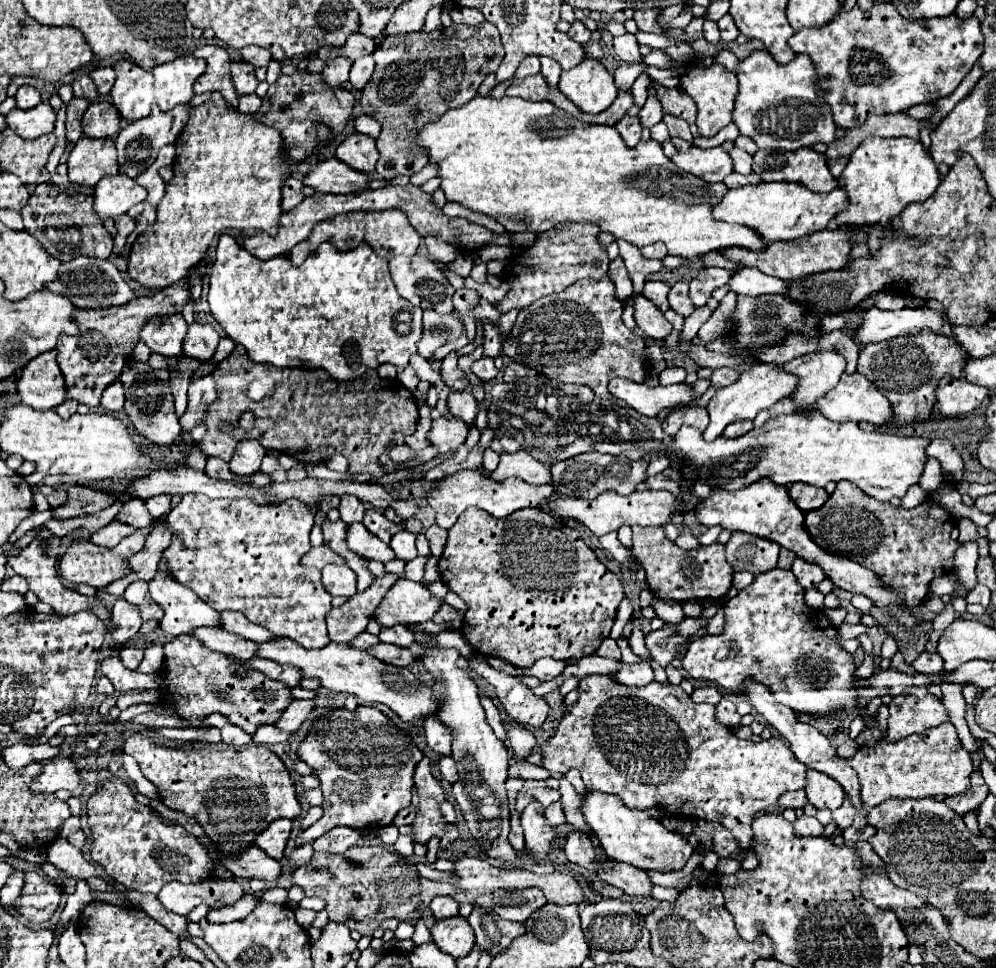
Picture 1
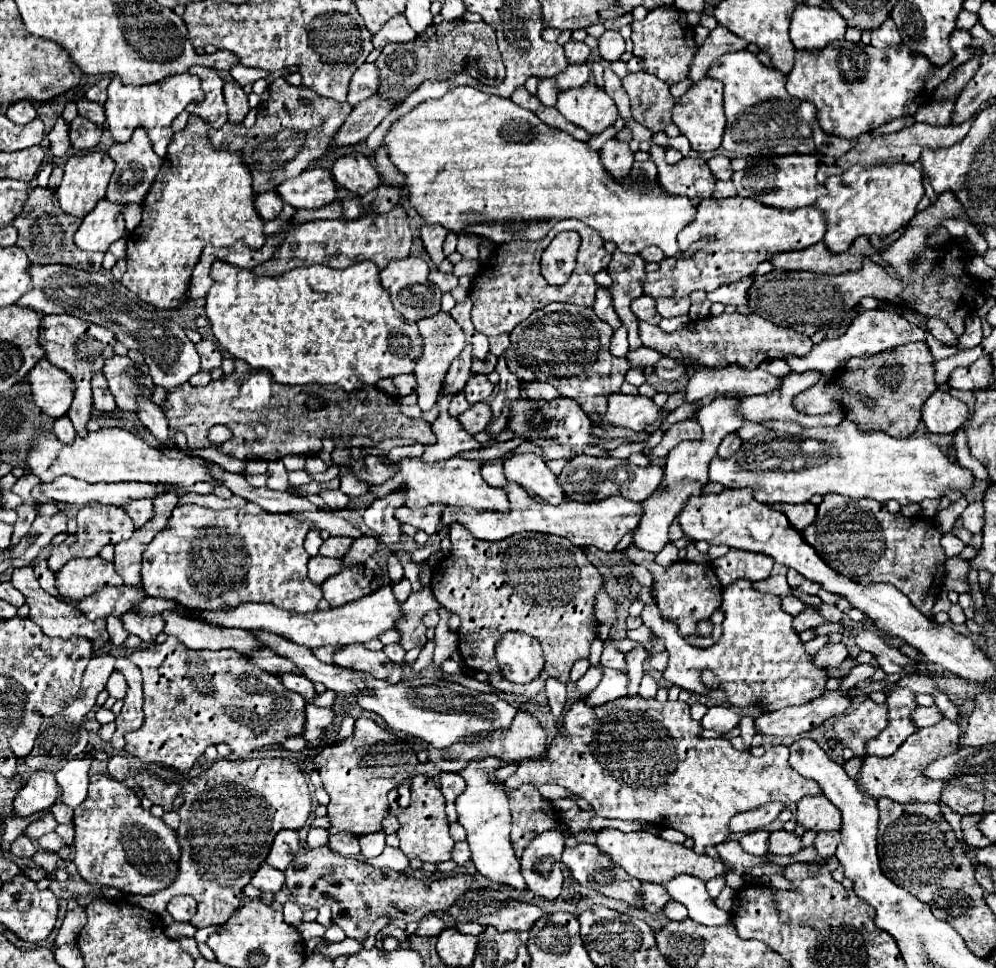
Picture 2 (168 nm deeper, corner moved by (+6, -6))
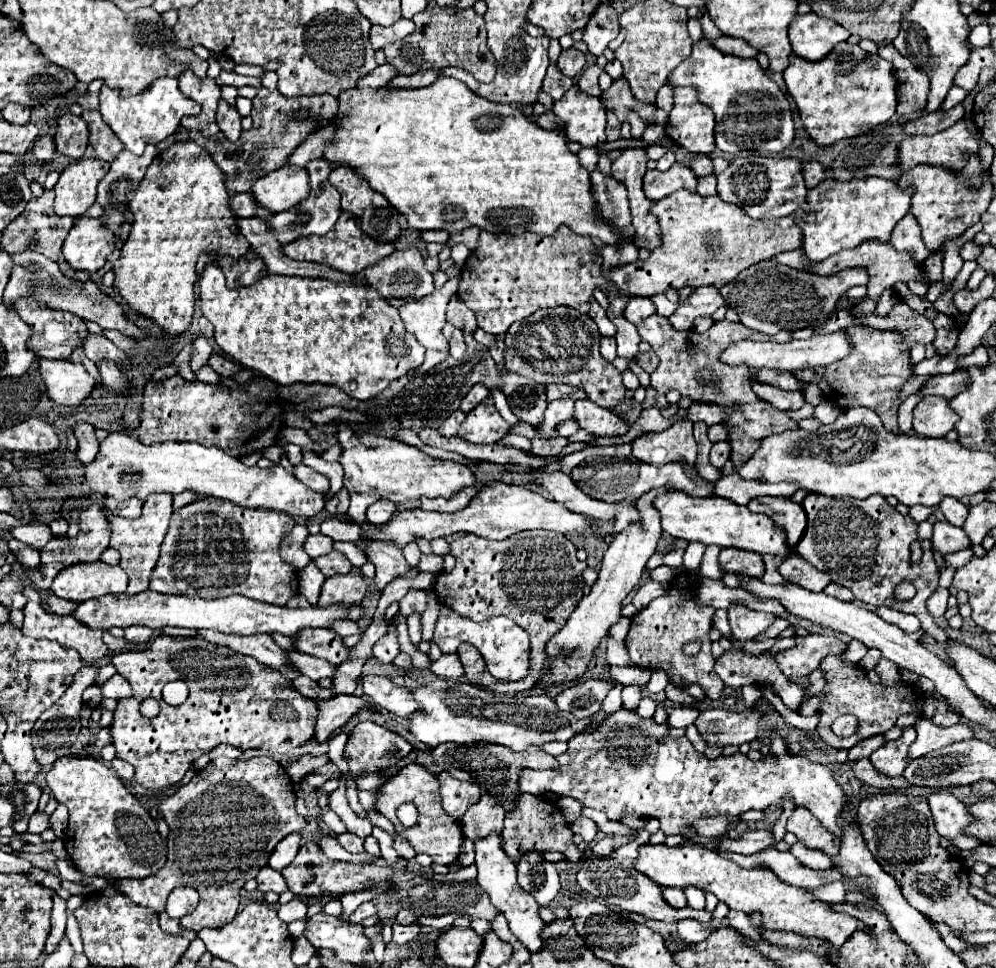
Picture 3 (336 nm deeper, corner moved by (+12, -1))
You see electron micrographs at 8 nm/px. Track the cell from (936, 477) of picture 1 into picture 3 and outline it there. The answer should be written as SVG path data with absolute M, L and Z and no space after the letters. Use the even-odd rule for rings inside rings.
M946 496L945 500L939 504L939 510L945 514L945 520L951 526L963 526L963 522L965 522L965 518L969 514L969 508L963 502L949 496Z

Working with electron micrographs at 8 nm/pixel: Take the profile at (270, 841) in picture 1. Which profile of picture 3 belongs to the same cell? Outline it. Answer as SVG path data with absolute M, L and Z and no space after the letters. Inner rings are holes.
M289 834L287 838L283 838L283 840L277 844L275 852L273 852L271 858L269 858L269 866L271 866L273 870L283 870L287 864L293 862L299 846L301 846L301 834Z

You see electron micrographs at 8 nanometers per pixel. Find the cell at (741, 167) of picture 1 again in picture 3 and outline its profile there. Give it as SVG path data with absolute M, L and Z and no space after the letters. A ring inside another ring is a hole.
M703 154L695 156L695 158L691 160L689 168L691 168L691 170L697 174L697 176L707 176L707 174L711 174L711 172L713 172L711 158L709 158L709 156L703 156Z

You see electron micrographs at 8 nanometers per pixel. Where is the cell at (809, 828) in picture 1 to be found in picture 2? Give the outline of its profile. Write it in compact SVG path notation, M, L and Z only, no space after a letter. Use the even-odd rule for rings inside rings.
M773 831L769 835L769 853L773 855L793 855L801 851L801 837L797 833L787 833L787 831Z

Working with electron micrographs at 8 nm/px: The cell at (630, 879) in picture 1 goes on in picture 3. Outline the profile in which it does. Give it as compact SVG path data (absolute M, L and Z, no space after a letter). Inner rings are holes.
M663 888L663 898L673 906L673 908L683 908L687 906L685 892L679 888Z

